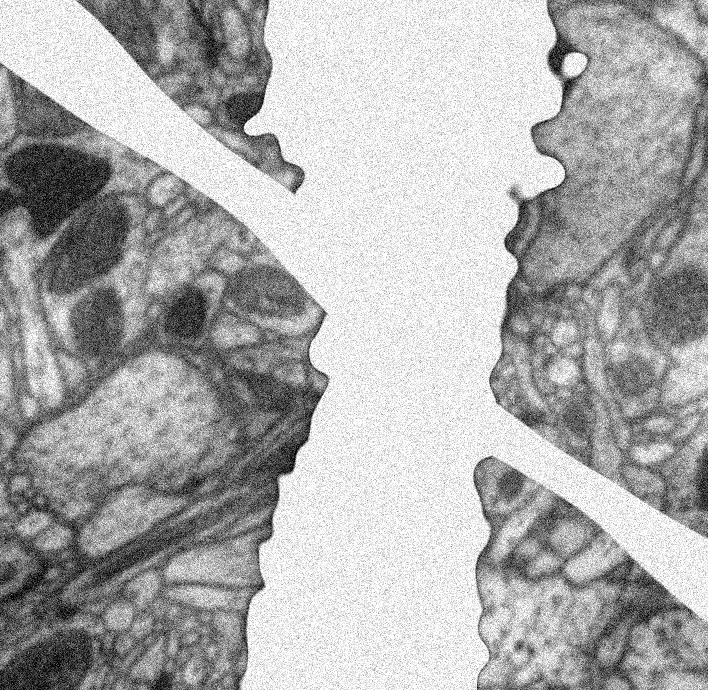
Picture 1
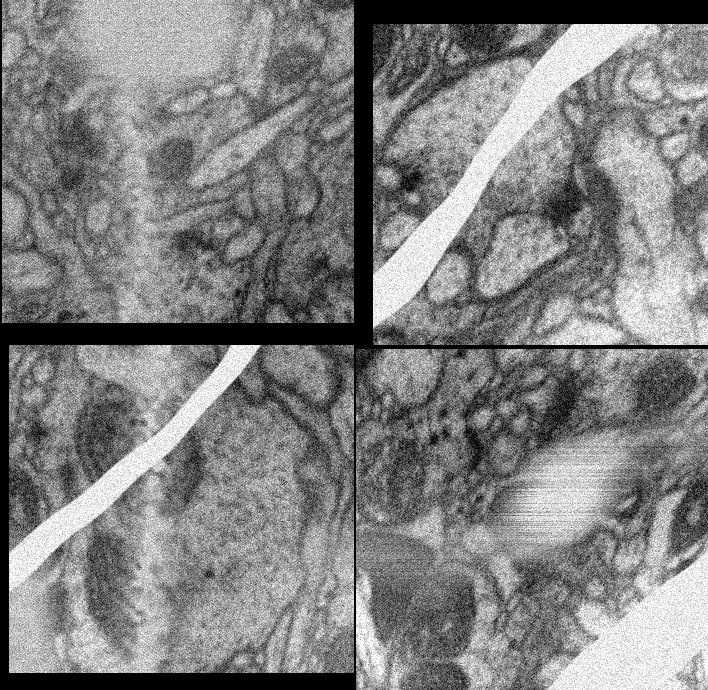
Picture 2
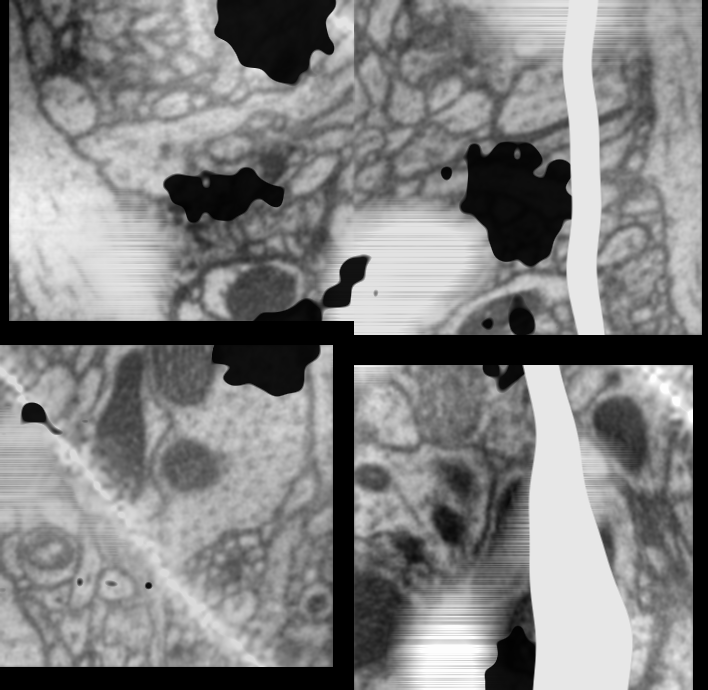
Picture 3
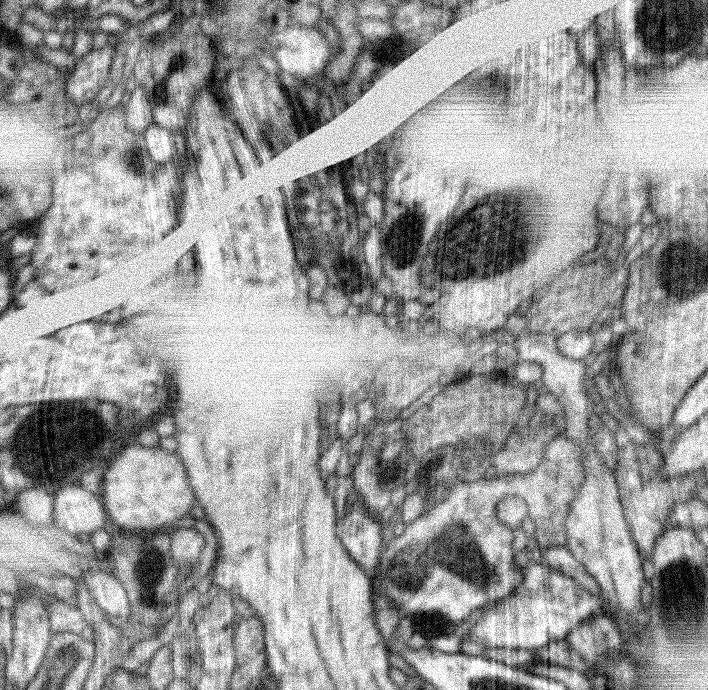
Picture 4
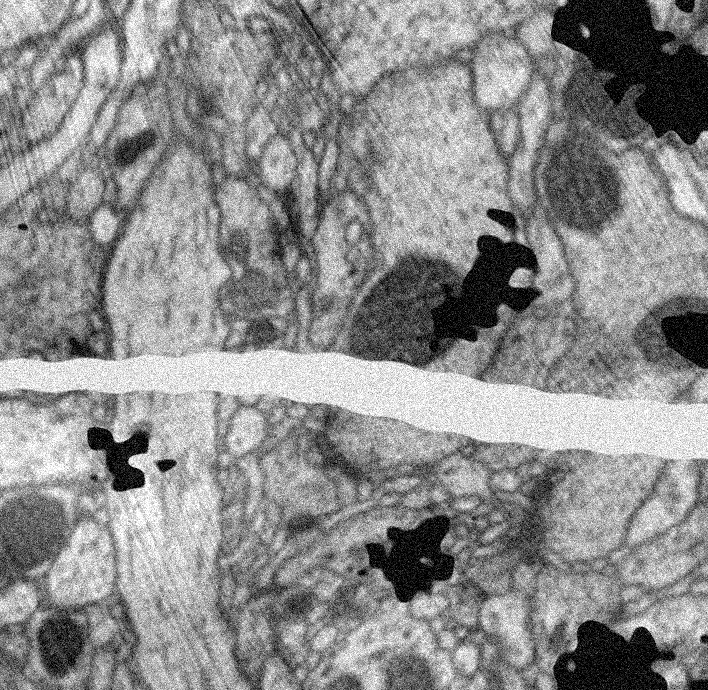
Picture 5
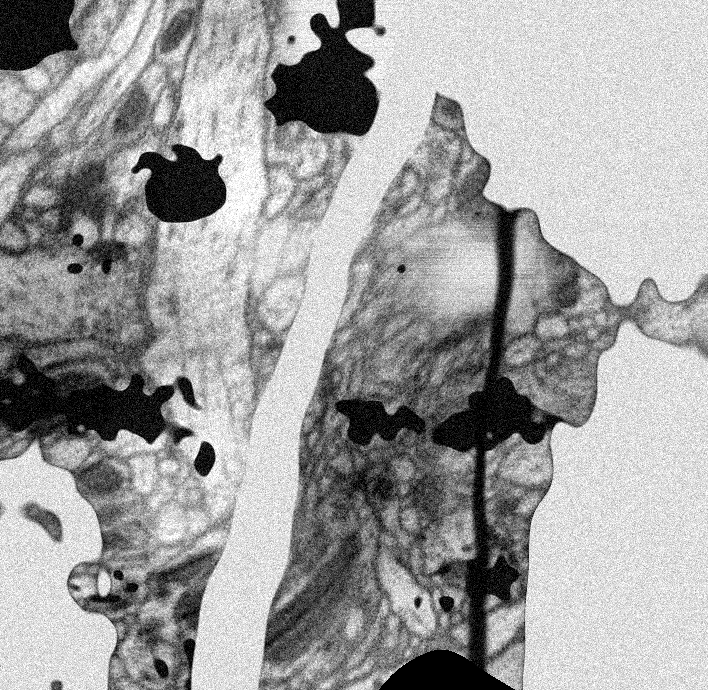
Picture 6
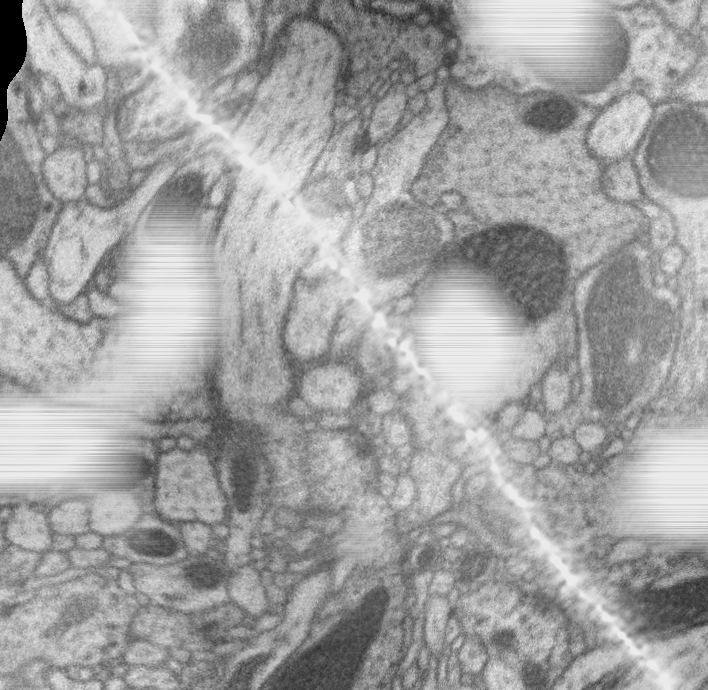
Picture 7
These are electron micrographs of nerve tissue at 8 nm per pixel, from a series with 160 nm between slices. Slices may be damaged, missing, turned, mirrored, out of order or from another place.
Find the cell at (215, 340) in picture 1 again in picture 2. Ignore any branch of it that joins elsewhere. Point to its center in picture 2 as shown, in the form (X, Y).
(645, 82)

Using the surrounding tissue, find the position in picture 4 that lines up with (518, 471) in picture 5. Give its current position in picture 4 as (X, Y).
(582, 332)

